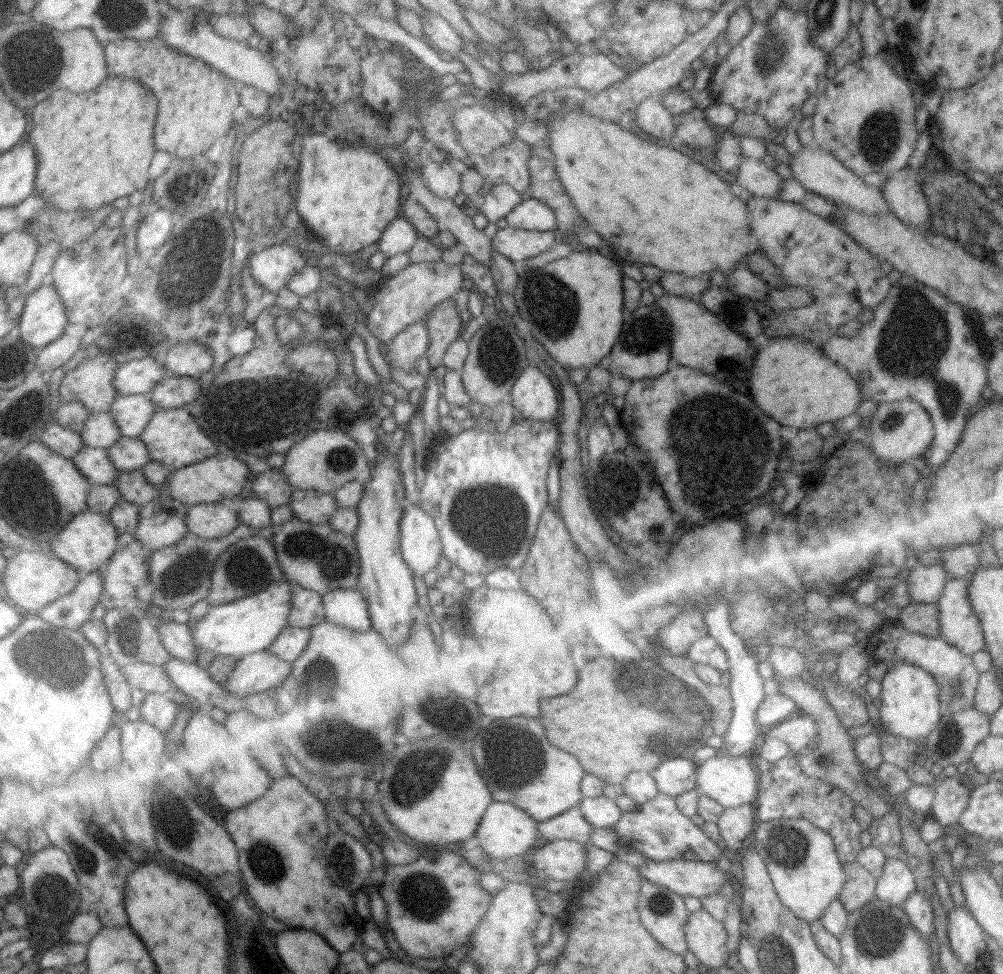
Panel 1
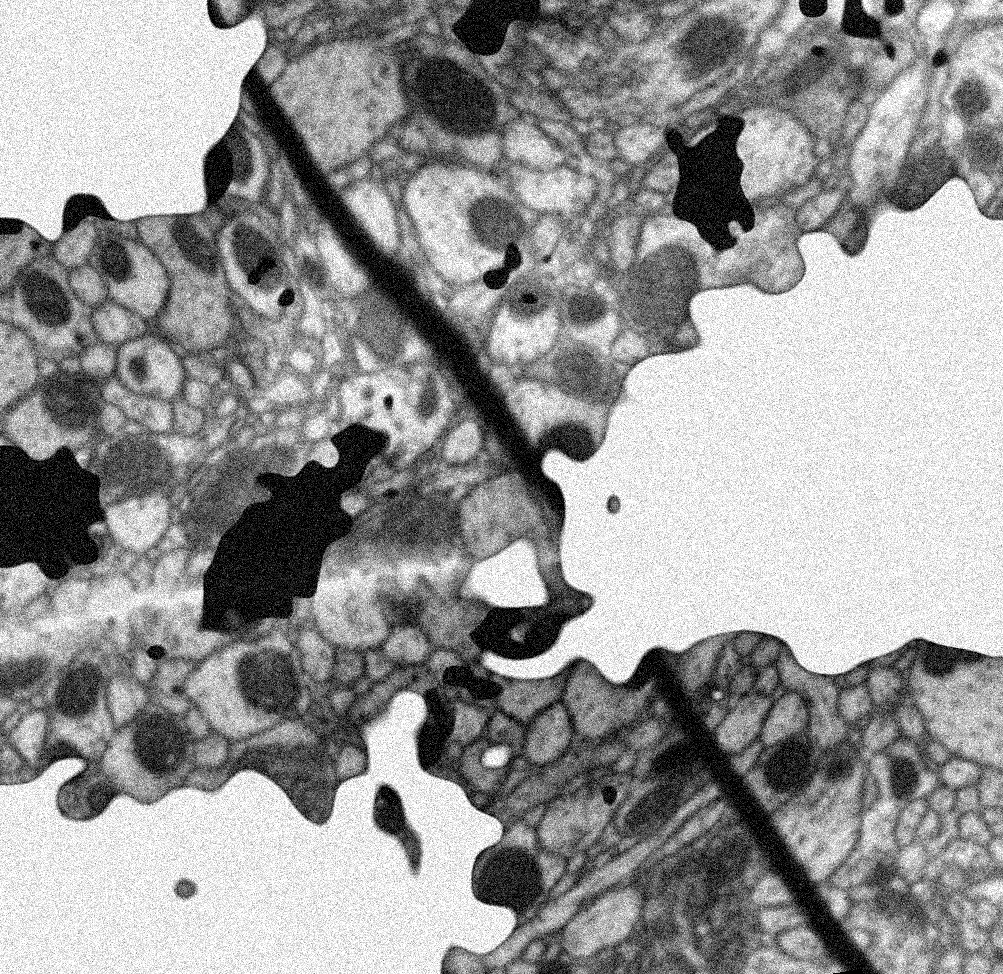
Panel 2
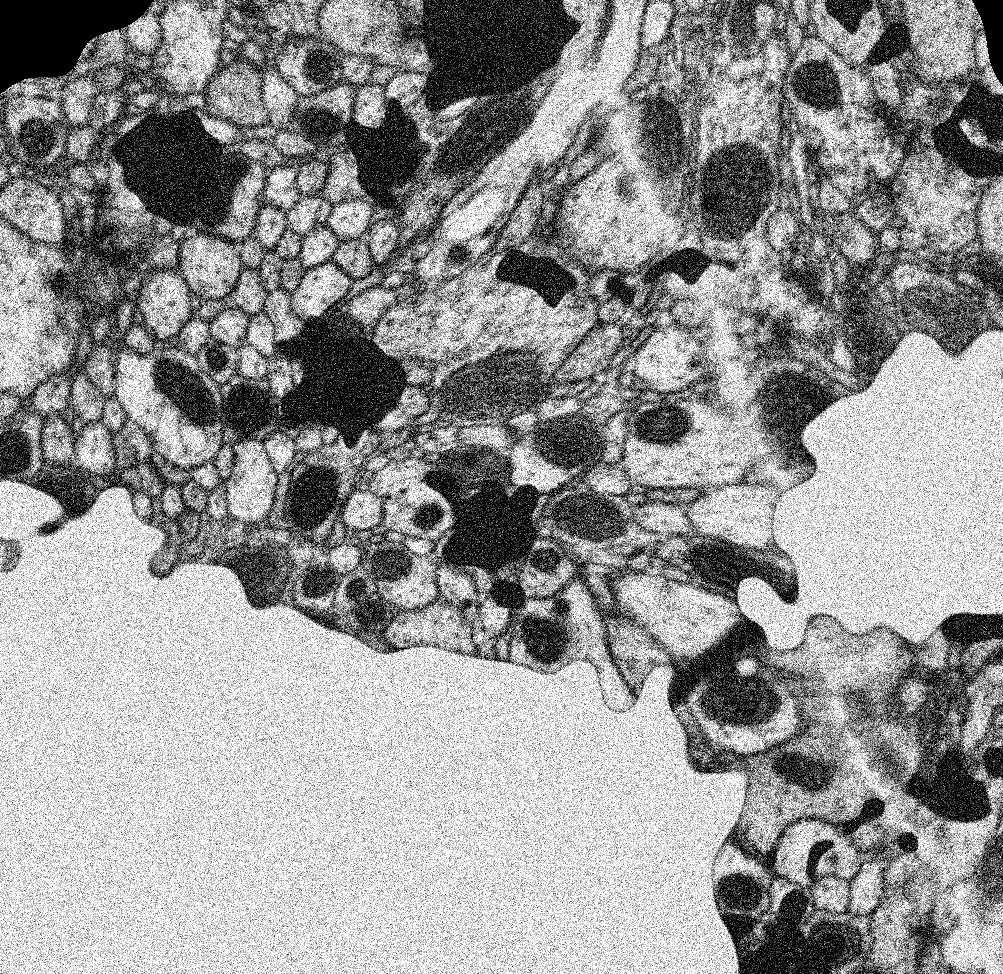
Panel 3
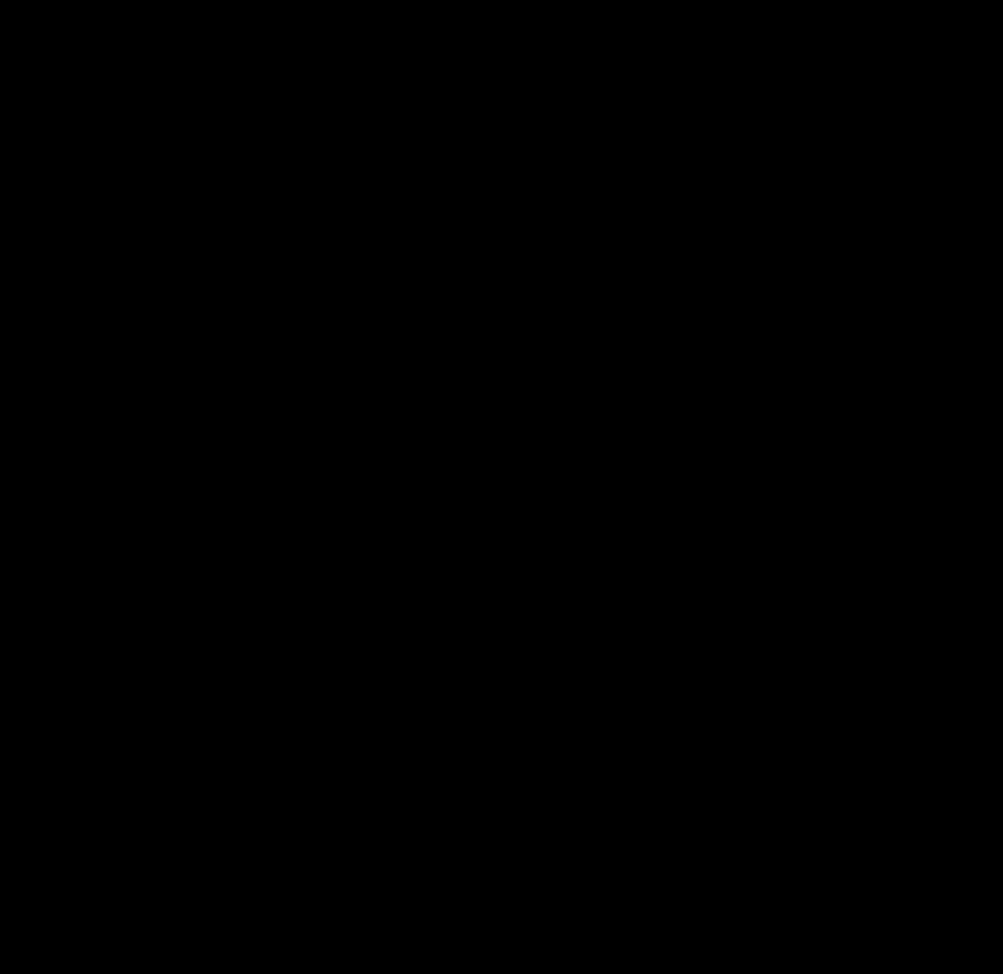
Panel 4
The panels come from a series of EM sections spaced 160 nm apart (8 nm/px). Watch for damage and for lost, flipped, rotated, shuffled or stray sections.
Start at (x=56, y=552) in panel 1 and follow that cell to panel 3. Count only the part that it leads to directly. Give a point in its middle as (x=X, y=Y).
(x=204, y=267)

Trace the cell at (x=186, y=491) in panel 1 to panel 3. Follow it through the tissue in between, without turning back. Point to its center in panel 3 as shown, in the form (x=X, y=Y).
(x=288, y=331)

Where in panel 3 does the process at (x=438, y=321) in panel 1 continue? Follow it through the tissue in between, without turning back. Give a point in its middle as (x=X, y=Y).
(x=590, y=358)

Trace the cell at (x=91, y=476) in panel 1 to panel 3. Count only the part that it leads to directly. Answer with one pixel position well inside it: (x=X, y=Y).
(x=270, y=224)

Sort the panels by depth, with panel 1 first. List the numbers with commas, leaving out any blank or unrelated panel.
1, 2, 3

